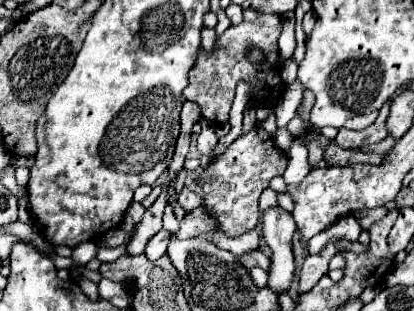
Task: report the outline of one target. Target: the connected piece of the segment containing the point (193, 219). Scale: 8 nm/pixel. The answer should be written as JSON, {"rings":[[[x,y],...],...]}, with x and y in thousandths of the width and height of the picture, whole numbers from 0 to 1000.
{"rings":[[[476,666],[461,685],[447,685],[447,698],[437,704],[437,730],[423,749],[423,762],[428,768],[481,762],[495,749],[510,749],[514,730],[519,730],[519,711],[510,711],[510,698],[500,698],[500,685],[490,685],[490,666]]]}

